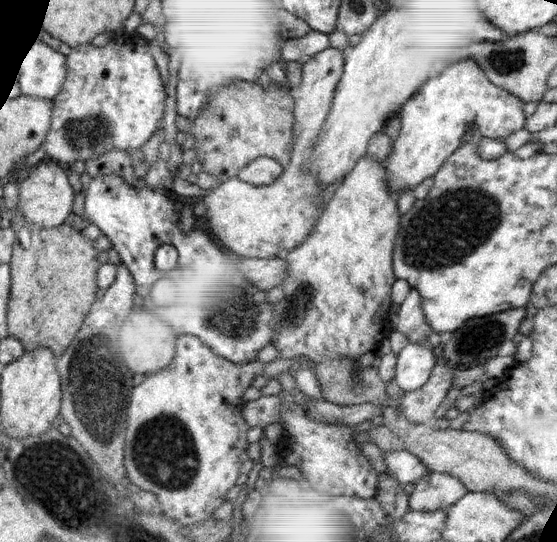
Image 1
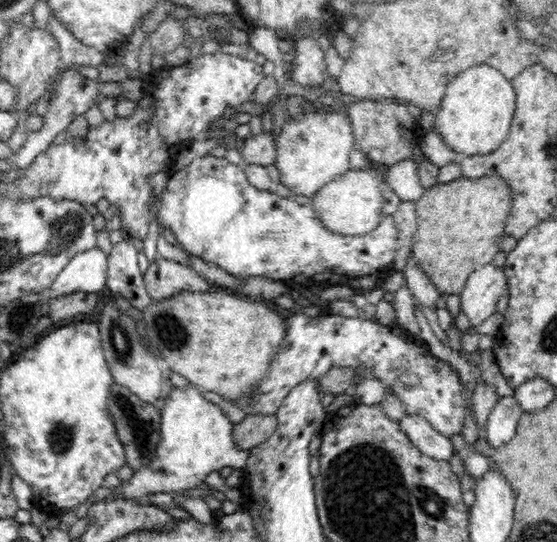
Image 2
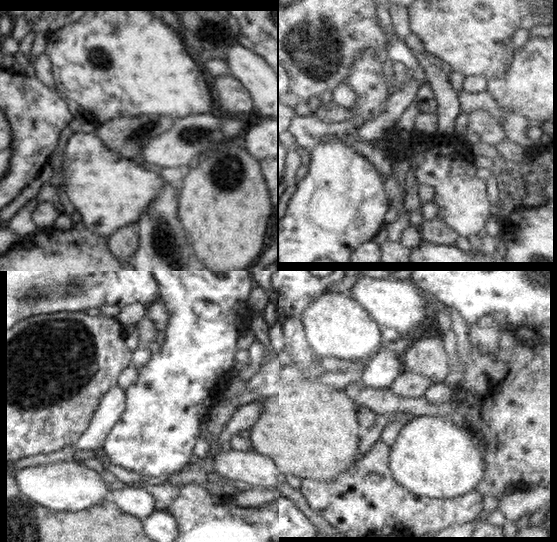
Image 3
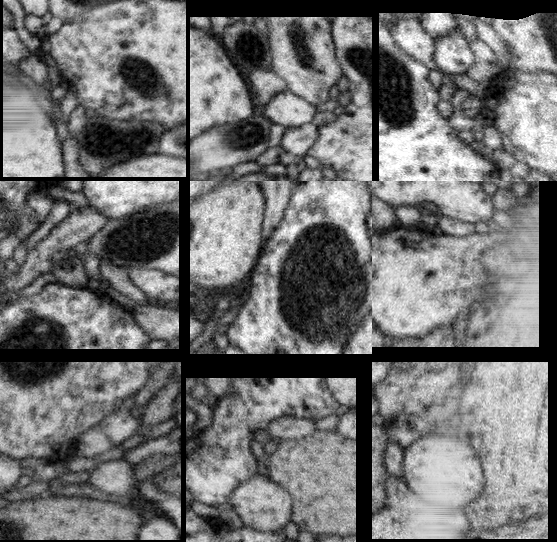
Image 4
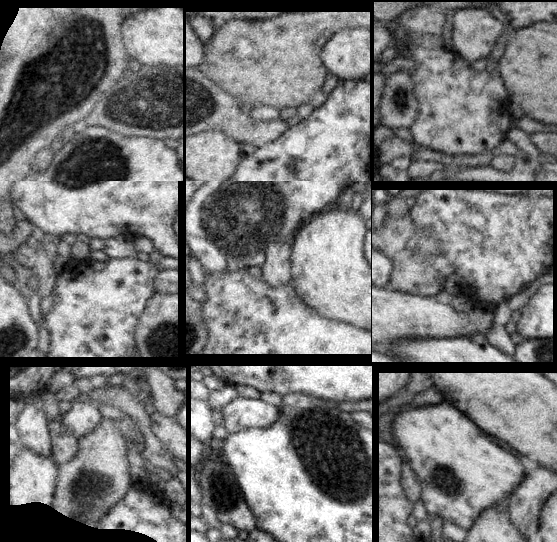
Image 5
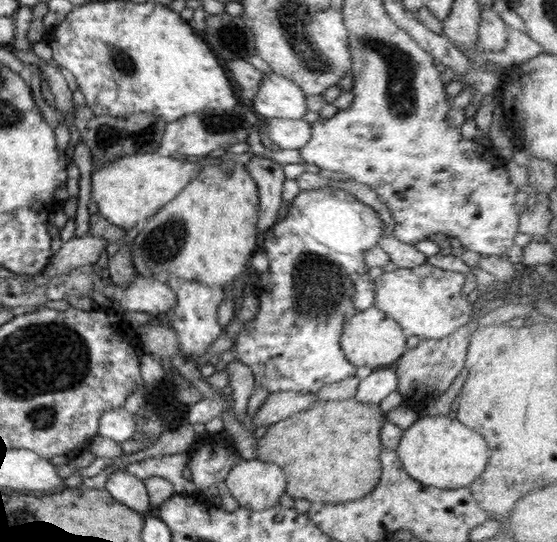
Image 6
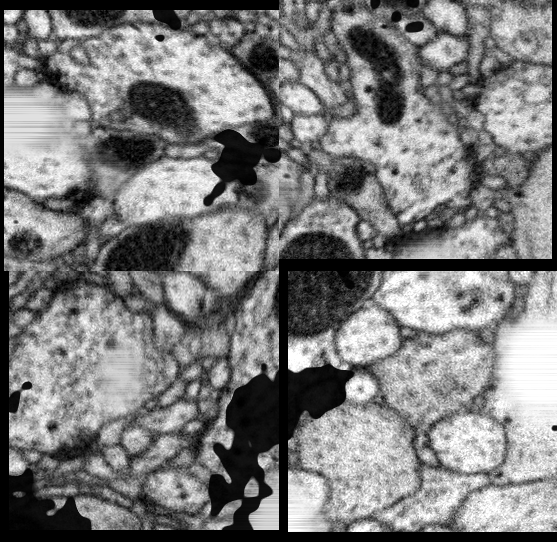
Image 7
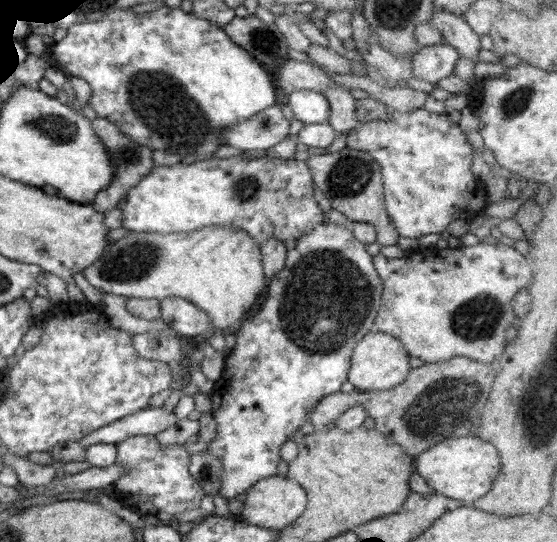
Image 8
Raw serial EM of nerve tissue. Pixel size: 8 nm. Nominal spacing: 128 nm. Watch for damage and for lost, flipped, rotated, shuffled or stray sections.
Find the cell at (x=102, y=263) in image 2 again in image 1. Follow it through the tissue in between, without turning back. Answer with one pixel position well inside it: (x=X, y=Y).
(x=414, y=362)

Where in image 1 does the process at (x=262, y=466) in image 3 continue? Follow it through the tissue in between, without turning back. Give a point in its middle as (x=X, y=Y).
(x=45, y=200)

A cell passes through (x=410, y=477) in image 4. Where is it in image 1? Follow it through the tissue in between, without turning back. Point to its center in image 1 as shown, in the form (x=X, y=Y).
(x=29, y=396)

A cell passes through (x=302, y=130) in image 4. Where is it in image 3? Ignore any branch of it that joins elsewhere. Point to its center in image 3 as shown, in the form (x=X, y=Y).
(x=270, y=139)

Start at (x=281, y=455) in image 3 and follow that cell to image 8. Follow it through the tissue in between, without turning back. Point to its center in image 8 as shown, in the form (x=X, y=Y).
(x=351, y=477)

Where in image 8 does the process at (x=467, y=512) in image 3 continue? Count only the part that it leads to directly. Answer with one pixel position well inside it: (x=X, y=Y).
(x=419, y=512)

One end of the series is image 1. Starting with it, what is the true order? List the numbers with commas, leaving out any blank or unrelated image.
1, 5, 8, 7, 4, 6, 2, 3

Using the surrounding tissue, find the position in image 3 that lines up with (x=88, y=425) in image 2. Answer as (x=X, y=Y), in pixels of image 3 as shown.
(x=125, y=95)

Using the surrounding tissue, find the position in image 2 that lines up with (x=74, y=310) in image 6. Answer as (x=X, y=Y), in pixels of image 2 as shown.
(x=314, y=467)

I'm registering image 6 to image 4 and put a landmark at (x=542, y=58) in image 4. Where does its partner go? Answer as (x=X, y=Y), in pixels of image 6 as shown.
(x=555, y=47)

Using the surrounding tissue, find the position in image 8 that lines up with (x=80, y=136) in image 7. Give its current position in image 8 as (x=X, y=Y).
(x=80, y=129)

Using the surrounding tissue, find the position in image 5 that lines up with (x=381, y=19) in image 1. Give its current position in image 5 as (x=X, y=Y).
(x=544, y=384)

